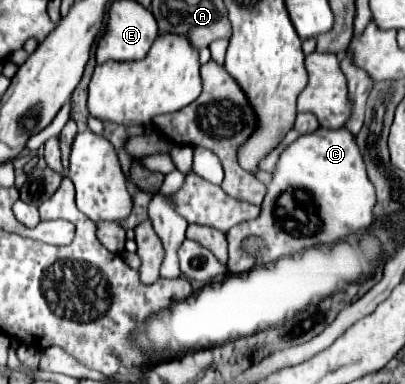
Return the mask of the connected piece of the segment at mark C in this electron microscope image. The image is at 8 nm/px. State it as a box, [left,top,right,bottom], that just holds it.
[226,127,376,275]

